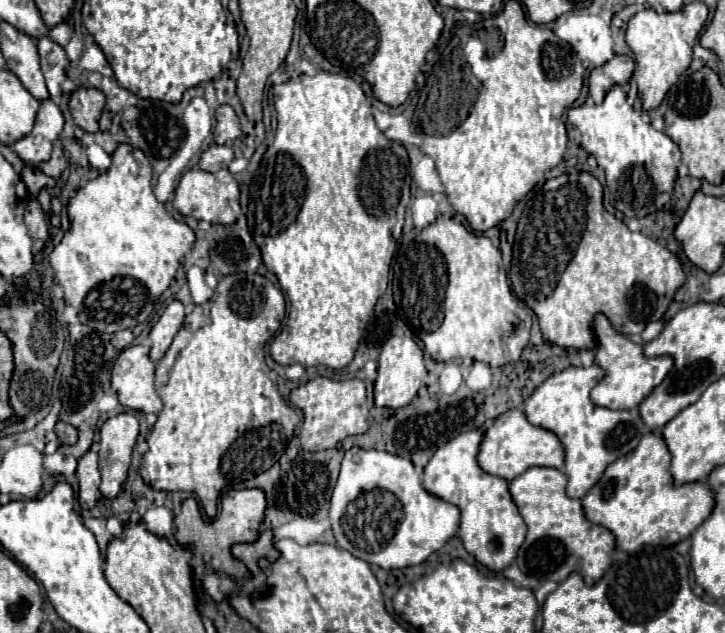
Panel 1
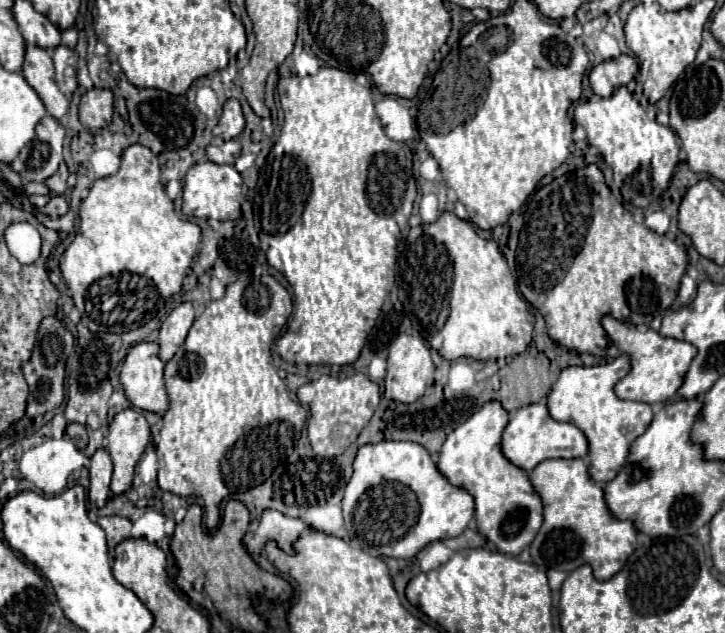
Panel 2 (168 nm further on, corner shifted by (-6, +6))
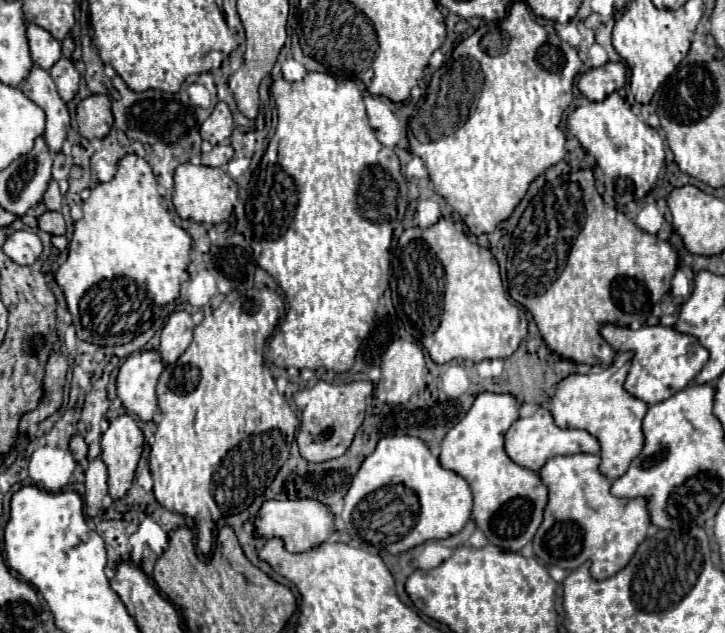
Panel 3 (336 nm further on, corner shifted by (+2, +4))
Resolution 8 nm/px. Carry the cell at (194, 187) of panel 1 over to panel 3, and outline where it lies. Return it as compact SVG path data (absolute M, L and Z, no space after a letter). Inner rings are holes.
M182 163L174 171L174 207L182 219L196 223L222 223L233 213L236 199L236 183L220 167Z

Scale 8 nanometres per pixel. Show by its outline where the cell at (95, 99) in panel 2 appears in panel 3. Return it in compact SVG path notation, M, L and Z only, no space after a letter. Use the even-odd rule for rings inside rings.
M90 95L76 107L80 135L90 139L104 139L114 125L110 99L106 95Z

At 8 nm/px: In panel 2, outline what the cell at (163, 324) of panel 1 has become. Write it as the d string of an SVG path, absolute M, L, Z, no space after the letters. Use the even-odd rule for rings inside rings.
M182 303L178 305L162 323L160 327L160 359L168 361L172 355L178 351L178 347L184 343L186 333L194 321L194 307L192 303Z

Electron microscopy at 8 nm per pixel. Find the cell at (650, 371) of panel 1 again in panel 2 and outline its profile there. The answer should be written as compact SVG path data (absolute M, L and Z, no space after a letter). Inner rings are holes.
M604 315L602 317L602 325L604 331L608 333L608 337L612 339L612 343L630 357L630 371L626 377L622 377L616 387L614 393L620 399L632 399L632 401L642 401L648 405L654 403L666 403L670 401L678 387L682 385L684 373L688 371L688 363L694 359L696 355L696 347L686 343L686 341L678 341L678 339L668 339L668 337L660 337L656 331L648 329L648 331L638 331L634 325L630 323L622 323L618 319L614 319L612 315Z

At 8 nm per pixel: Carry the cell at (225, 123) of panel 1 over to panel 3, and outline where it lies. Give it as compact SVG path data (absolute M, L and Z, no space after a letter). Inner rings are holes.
M220 101L214 107L214 111L210 113L210 117L202 123L200 135L202 135L204 141L208 141L212 145L218 145L218 143L222 143L224 139L228 139L232 135L232 127L234 127L232 113L230 113L228 105Z

